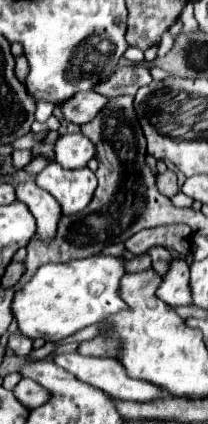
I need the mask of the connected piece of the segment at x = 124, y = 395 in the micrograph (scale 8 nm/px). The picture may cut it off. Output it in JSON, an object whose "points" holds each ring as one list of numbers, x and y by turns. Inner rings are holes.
{"points":[[70,351,70,353,54,353,52,355,54,363,60,365,62,369,66,369,68,373,72,373,76,379,108,393,110,397,114,399,126,399,126,401,152,401,156,397,162,395,160,387,156,385,148,385,148,381,136,381,136,379,130,379,126,373,124,373,124,367,116,361,116,359,108,359,108,357,84,357,80,355,78,351]]}

